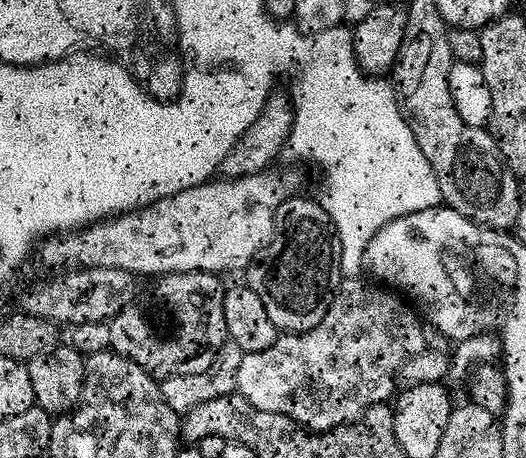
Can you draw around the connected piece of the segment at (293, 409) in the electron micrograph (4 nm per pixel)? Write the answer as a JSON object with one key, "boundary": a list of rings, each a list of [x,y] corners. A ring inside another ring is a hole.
{"boundary":[[[356,278],[345,279],[339,288],[327,301],[324,317],[312,329],[277,335],[268,348],[244,354],[238,368],[237,389],[239,395],[244,395],[253,404],[249,405],[255,411],[276,412],[308,428],[339,429],[355,421],[365,408],[372,407],[377,401],[387,401],[387,396],[393,395],[392,379],[397,379],[400,365],[409,356],[425,351],[421,317],[403,299],[387,300],[380,292],[371,296],[367,286],[359,284]]]}

